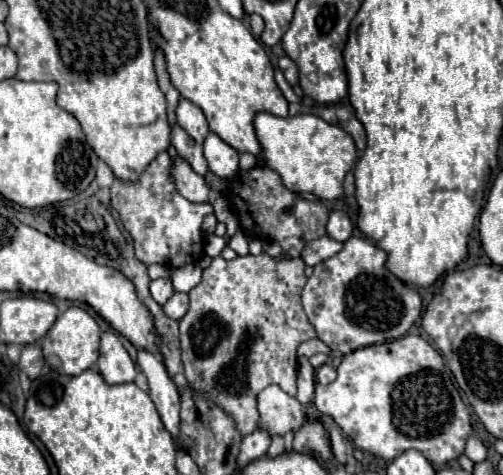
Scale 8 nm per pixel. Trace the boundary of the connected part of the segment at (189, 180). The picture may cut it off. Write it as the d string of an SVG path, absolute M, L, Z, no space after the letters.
M176 157L174 165L172 165L172 173L174 173L180 195L184 195L188 201L192 201L192 203L208 203L210 201L208 183L204 181L204 177L196 175L192 171L192 167L188 167L188 163L184 163L184 159Z

